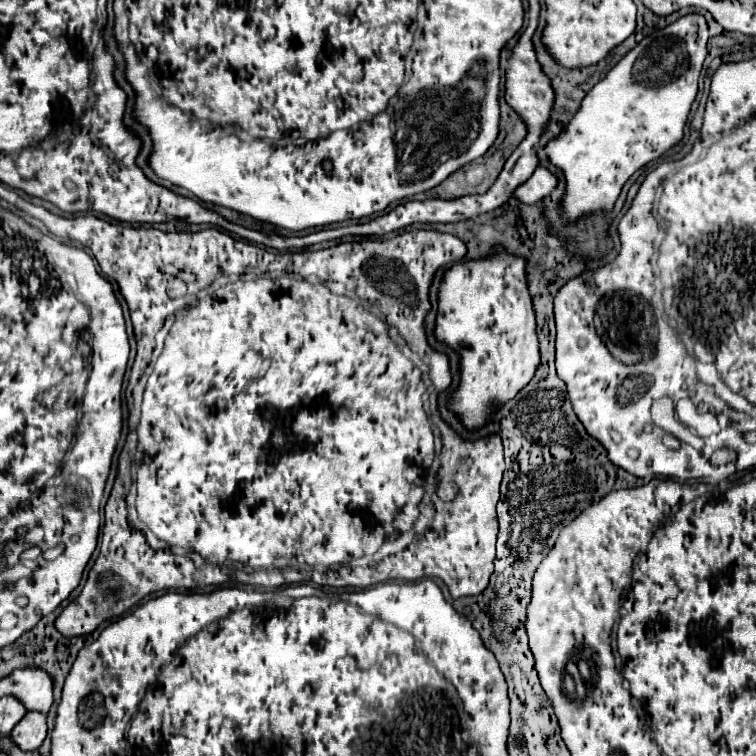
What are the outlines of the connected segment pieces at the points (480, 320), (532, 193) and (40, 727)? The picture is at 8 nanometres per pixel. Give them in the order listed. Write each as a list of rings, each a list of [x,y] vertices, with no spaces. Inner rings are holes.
[[[502,248],[498,252],[494,258],[454,264],[444,274],[438,294],[436,336],[452,344],[462,358],[462,380],[450,408],[466,428],[484,426],[500,404],[516,396],[532,380],[540,364],[524,260]]]
[[[538,166],[534,170],[534,174],[524,184],[520,184],[516,188],[514,198],[524,202],[524,204],[536,204],[544,196],[548,196],[554,190],[554,186],[556,186],[556,176],[550,170]]]
[[[28,712],[10,732],[14,744],[20,750],[36,750],[46,738],[46,716],[40,712]]]

